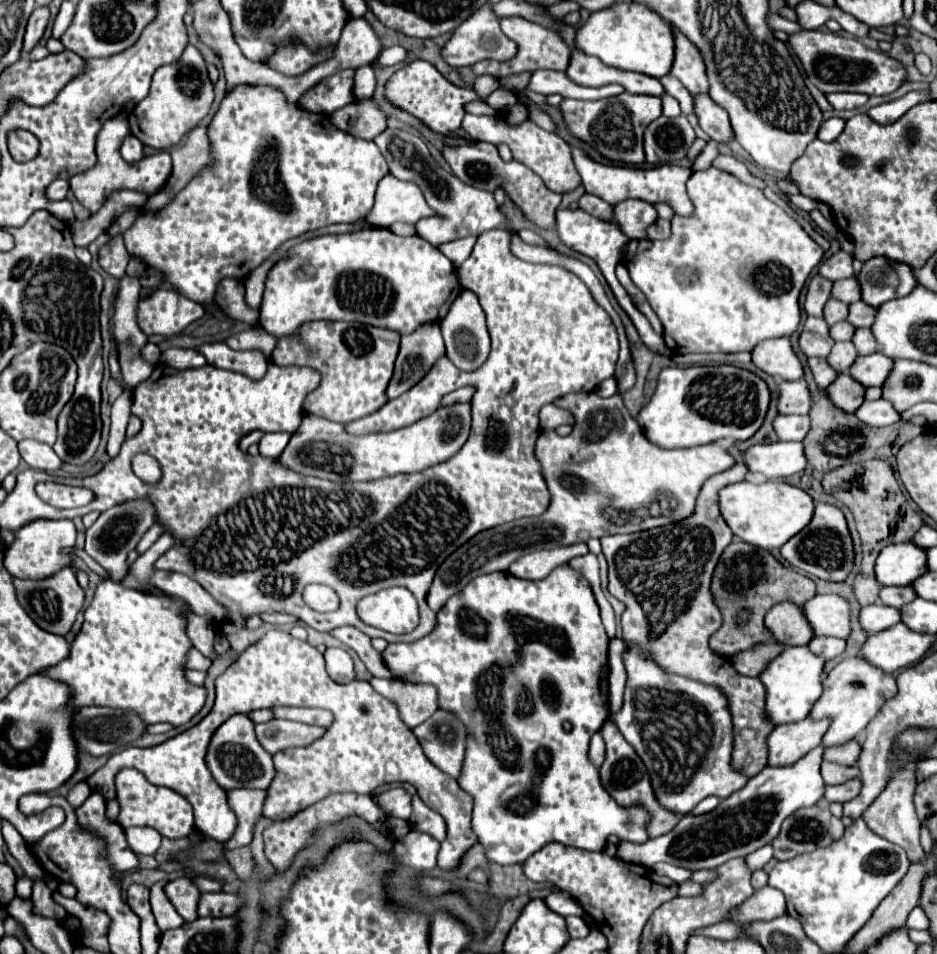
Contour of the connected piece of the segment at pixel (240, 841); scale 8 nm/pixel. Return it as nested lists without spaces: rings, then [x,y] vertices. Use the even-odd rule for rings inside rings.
[[[233,789],[233,791],[227,791],[229,807],[235,811],[239,825],[237,825],[237,831],[235,831],[233,839],[229,839],[229,845],[225,845],[225,849],[237,849],[237,847],[243,847],[243,845],[251,843],[255,821],[263,813],[265,795],[267,793],[261,791],[261,789]]]

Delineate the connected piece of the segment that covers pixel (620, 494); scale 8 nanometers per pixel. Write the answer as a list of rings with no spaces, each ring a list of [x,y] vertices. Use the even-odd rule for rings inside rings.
[[[595,391],[569,393],[553,403],[559,407],[573,407],[577,425],[567,437],[541,433],[537,439],[535,453],[551,491],[549,509],[539,517],[519,519],[483,531],[459,547],[457,553],[449,555],[437,569],[427,595],[427,603],[433,611],[439,611],[447,599],[459,593],[471,579],[493,571],[507,571],[509,565],[525,553],[587,543],[593,537],[601,539],[605,535],[647,531],[683,521],[695,511],[695,499],[703,483],[711,475],[735,465],[733,455],[717,443],[673,451],[653,445],[643,435],[637,419],[625,409],[619,393],[609,399],[599,397]],[[665,493],[677,503],[669,507],[669,515],[661,505]],[[653,503],[659,503],[661,513],[649,513]]]

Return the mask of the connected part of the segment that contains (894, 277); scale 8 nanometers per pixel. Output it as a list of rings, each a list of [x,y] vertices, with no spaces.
[[[885,257],[869,259],[857,279],[861,279],[861,299],[873,307],[905,297],[917,285],[915,273],[909,265]]]

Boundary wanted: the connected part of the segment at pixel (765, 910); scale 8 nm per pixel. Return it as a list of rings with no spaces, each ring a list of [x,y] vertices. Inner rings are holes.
[[[763,887],[761,891],[755,891],[737,911],[733,911],[735,923],[749,923],[755,919],[775,919],[785,915],[785,897],[781,891],[773,887]]]

